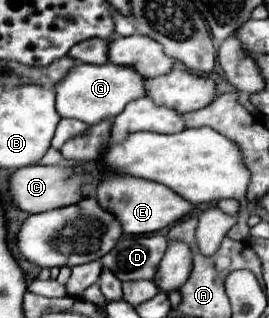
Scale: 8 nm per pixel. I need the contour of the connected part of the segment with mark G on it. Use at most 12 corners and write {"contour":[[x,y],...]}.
{"contour":[[78,63],[56,85],[62,117],[96,125],[146,95],[130,65]]}

